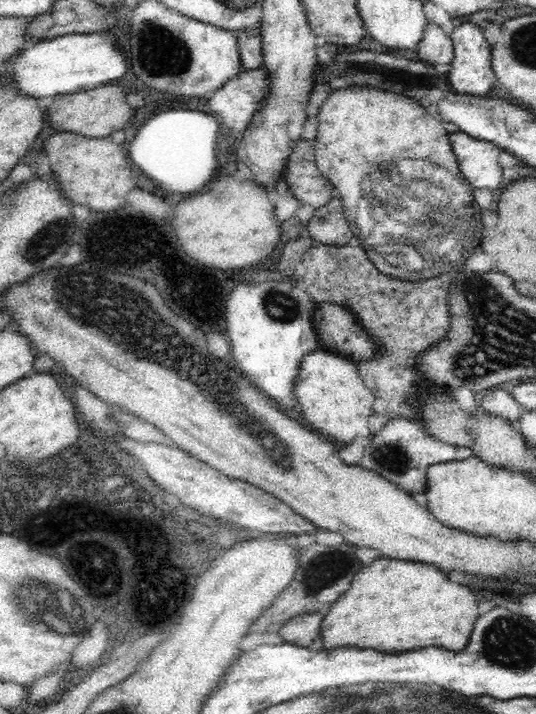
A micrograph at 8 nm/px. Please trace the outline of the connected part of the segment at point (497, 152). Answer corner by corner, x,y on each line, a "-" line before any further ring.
460,131
449,134
449,141
463,178
472,188
494,190
502,184
503,170
499,163
502,151
495,144

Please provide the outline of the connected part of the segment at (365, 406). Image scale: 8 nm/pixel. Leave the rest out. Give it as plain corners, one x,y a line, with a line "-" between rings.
323,347
318,348
304,355
293,391
298,401
297,410
323,437
346,443
358,437
371,437
368,420
373,416
375,396
362,380
356,362

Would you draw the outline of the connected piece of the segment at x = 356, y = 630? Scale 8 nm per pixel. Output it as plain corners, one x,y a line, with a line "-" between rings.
378,558
378,560
373,560
372,564
367,564
358,572
358,576
354,576
350,588
338,596
338,600
334,601
334,604
331,604
328,613
323,618
320,613
310,613
310,614
301,614
295,616
293,619
290,619
288,622
285,622
282,628
279,630
279,635
282,636
283,642
292,643
298,645
299,647
309,647
314,639
317,639
319,636
322,637
322,648
326,651
338,650
342,647
352,647
356,646
358,648
368,648
374,651
384,652
387,655
397,655
394,652
410,652
416,651
421,648
426,647
444,647
452,652
460,652
465,648
466,643
470,640
470,635
472,634
472,629
474,628
474,623
476,619
480,616
478,614
476,600
476,594
472,590
468,590
468,587
465,585
460,585
456,582
453,582
448,578
448,575
443,573
437,566
428,564
428,563
413,563
413,561
403,561
396,559

